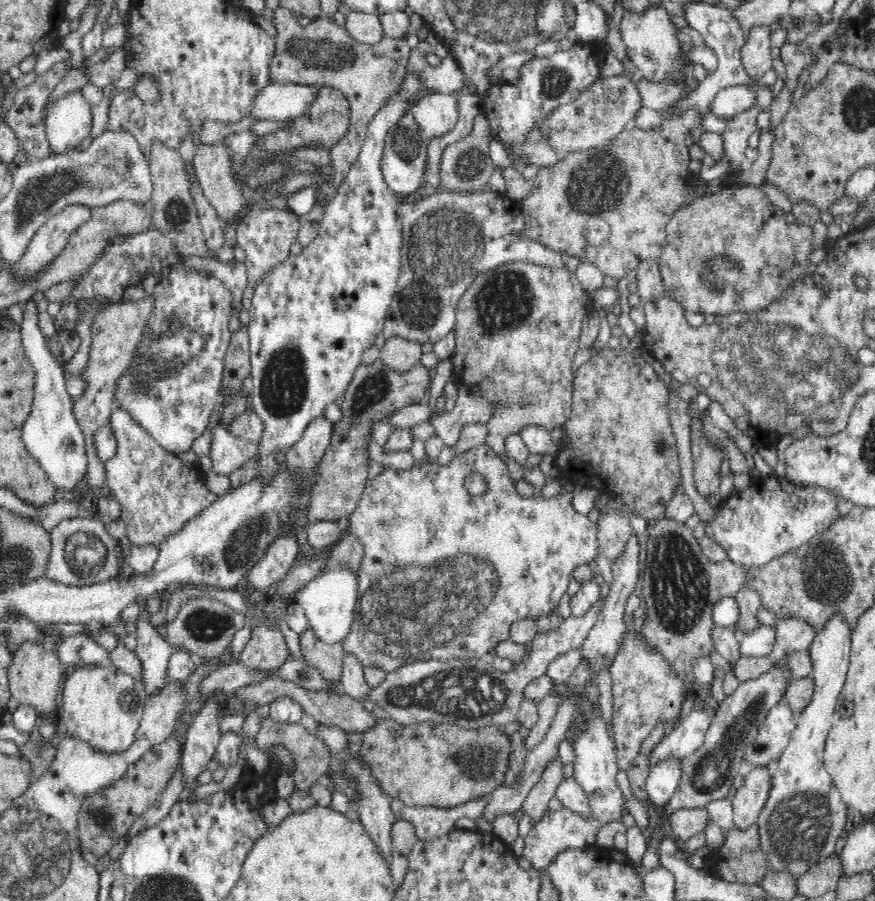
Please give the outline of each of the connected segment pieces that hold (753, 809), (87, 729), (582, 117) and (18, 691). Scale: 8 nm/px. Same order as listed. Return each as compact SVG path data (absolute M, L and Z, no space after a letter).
M763 765L751 767L744 776L736 796L730 798L733 809L733 824L736 829L746 830L757 825L760 812L768 800L771 777Z
M113 664L112 666L108 666L108 668L104 668L104 666L80 666L80 668L78 668L74 674L70 674L70 676L68 676L68 680L66 680L66 684L64 684L64 692L62 692L62 696L64 696L64 698L62 698L62 702L64 702L64 710L62 710L62 720L60 721L60 725L62 727L62 731L70 732L73 738L84 741L92 748L98 749L100 752L105 752L106 754L126 752L126 750L132 746L132 742L136 740L136 732L142 720L144 706L147 700L147 693L143 687L143 684L132 675L128 675L127 673L122 672Z
M618 74L600 77L587 91L581 92L578 101L564 104L545 117L540 124L540 129L547 136L547 139L543 140L552 146L553 150L560 151L560 154L586 151L594 147L605 148L606 142L612 141L613 137L623 132L626 124L638 116L642 107L636 79Z
M25 641L13 654L12 665L8 668L8 682L11 697L18 704L33 706L38 715L45 717L58 712L60 684L68 667L60 660L57 651L47 651L34 641Z

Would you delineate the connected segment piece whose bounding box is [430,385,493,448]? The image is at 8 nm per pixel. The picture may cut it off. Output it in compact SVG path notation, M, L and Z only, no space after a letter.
M459 385L459 394L451 411L443 411L440 416L434 416L430 423L435 426L437 435L447 447L457 443L460 429L468 423L487 423L492 418L493 404L484 396L477 396L472 388Z

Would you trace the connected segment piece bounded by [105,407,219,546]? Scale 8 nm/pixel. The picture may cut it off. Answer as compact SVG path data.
M115 408L110 416L110 427L114 437L118 437L118 453L115 458L105 462L105 493L112 495L121 506L121 519L125 522L128 542L131 545L159 545L166 537L178 532L188 521L196 518L208 505L214 504L219 496L207 485L205 474L198 465L170 455L140 426L124 408Z

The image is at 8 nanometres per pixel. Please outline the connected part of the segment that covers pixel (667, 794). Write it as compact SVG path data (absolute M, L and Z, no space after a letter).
M668 757L649 770L645 791L652 804L664 805L672 799L681 781L680 767L682 767L682 762L679 759Z

